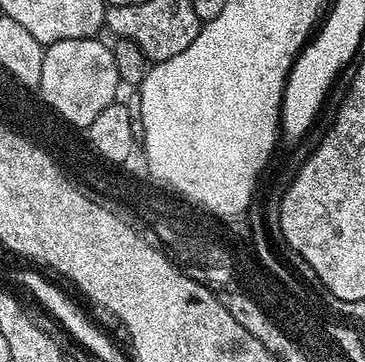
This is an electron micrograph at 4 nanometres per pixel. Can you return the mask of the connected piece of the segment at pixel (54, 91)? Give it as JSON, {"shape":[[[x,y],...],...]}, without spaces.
{"shape":[[[100,37],[63,39],[57,43],[47,44],[42,57],[42,82],[48,99],[68,115],[68,118],[87,126],[92,124],[94,117],[98,117],[98,113],[102,113],[102,109],[106,109],[106,105],[117,102],[116,90],[121,90],[122,87],[118,77],[118,65],[114,65],[114,53],[111,46],[107,42],[104,44],[102,40]]]}

